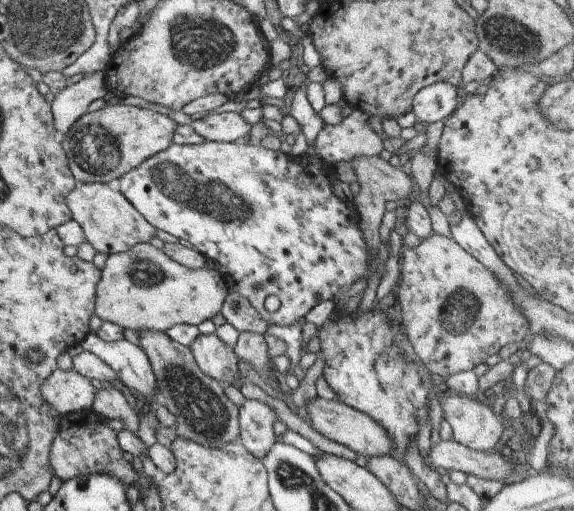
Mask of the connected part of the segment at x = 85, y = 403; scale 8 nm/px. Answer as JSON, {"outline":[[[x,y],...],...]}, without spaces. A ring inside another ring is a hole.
{"outline":[[[57,368],[48,375],[47,379],[42,381],[40,393],[42,393],[42,399],[52,407],[53,412],[62,417],[70,413],[91,409],[96,389],[92,387],[90,379],[78,375],[74,369],[63,371]]]}

